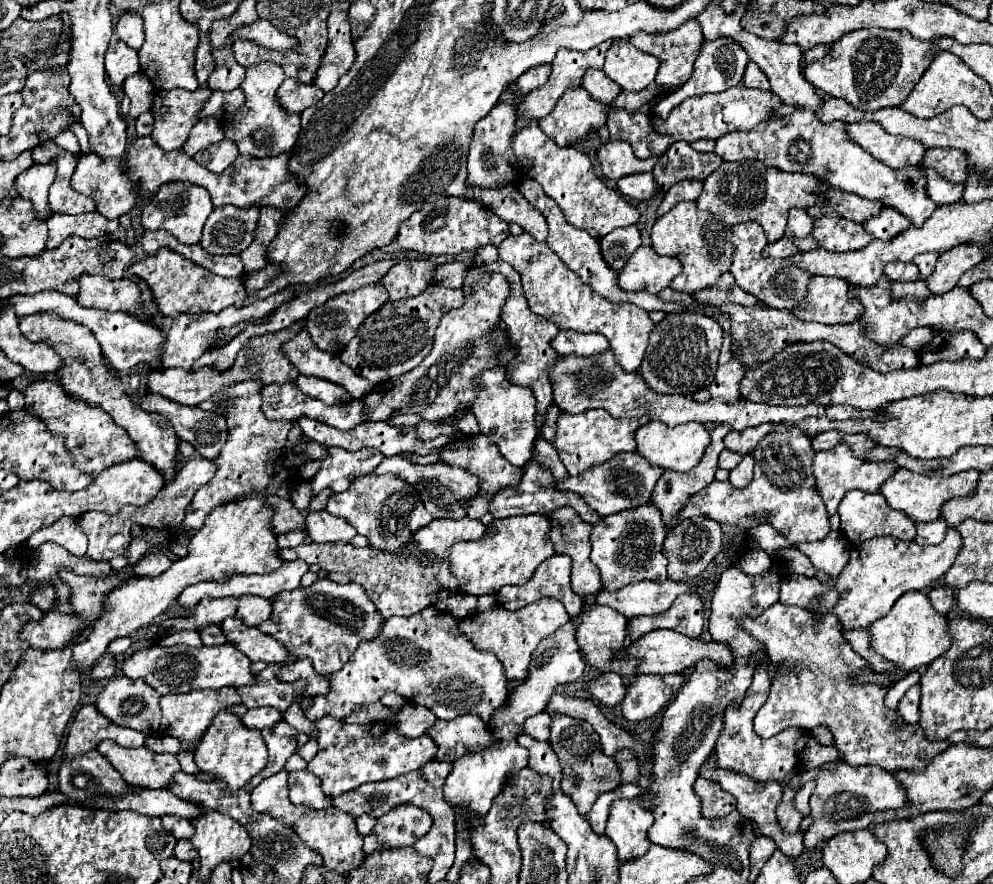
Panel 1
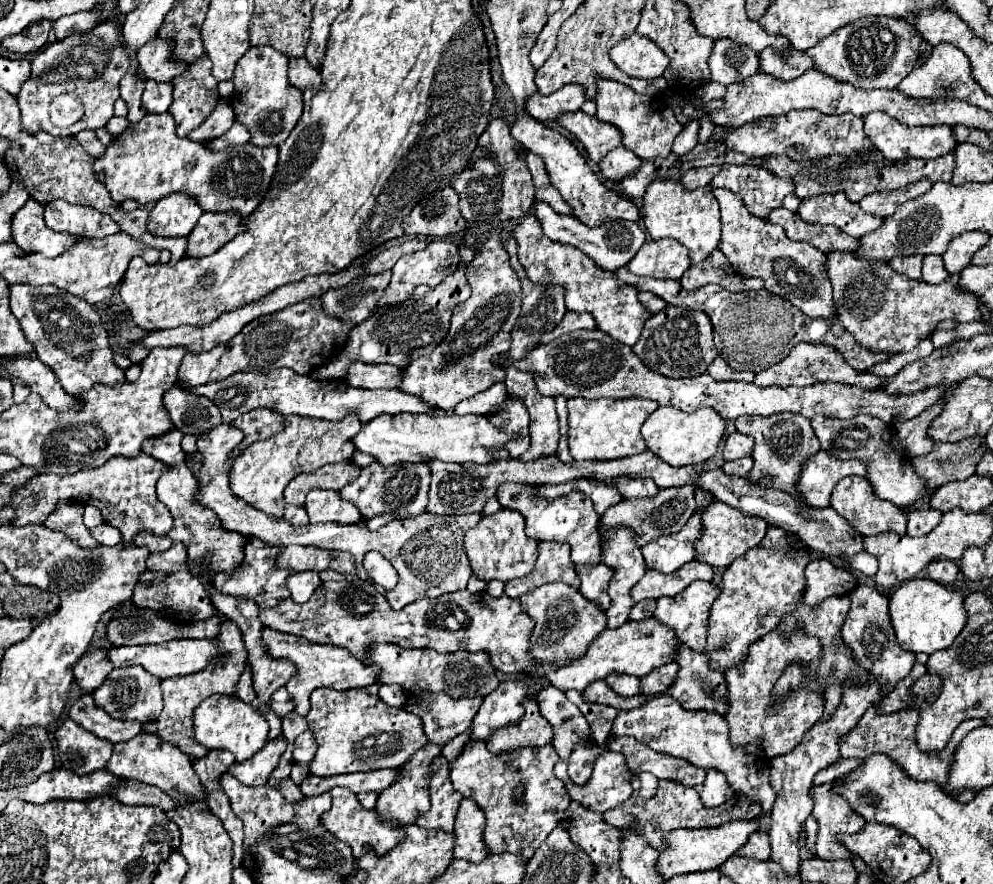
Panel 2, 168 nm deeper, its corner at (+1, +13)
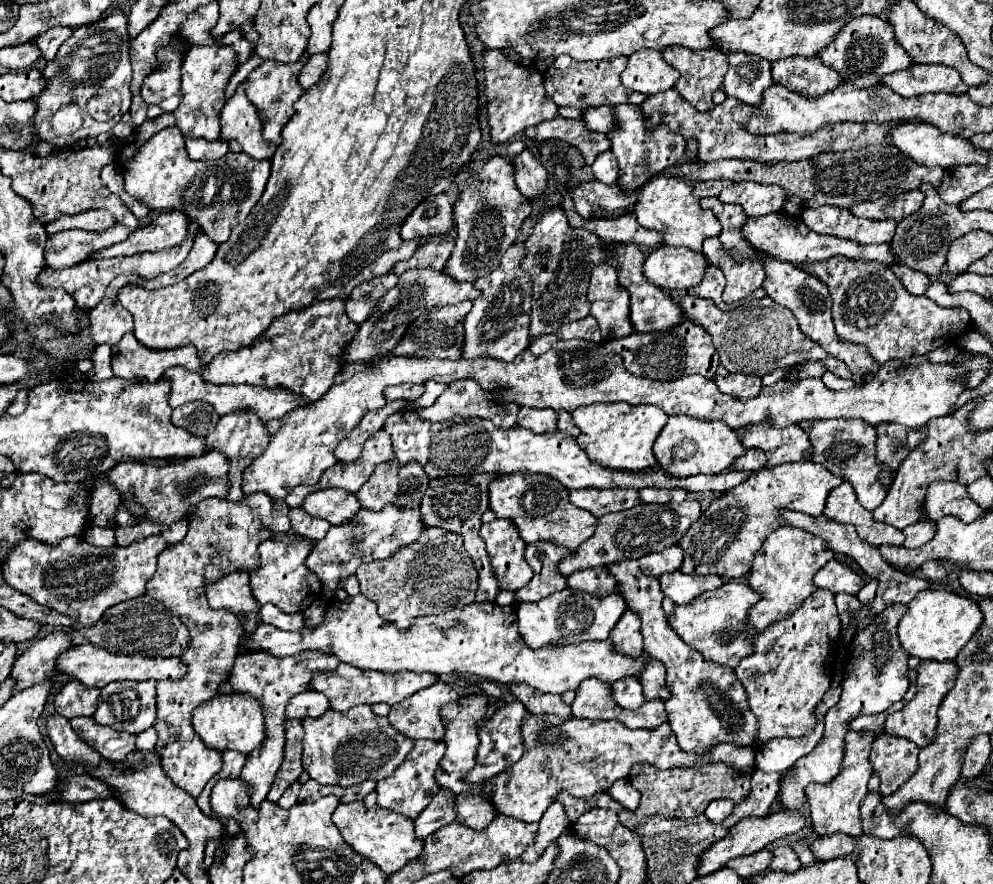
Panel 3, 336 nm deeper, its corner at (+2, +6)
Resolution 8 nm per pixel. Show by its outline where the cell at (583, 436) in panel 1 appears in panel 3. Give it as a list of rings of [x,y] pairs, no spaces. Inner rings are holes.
[[[625,402],[591,404],[577,408],[571,416],[581,430],[577,444],[593,462],[605,464],[607,468],[621,468],[631,472],[659,466],[653,456],[653,444],[661,434],[661,428],[667,424],[667,414],[659,406],[631,406]]]

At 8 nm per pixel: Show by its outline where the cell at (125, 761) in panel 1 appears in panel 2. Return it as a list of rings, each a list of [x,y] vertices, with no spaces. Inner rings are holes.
[[[140,733],[138,737],[134,737],[130,741],[114,743],[114,753],[110,757],[108,771],[112,771],[118,777],[128,777],[128,779],[136,779],[136,781],[142,781],[148,785],[156,785],[180,805],[206,803],[206,791],[204,791],[198,775],[192,769],[190,757],[182,755],[182,751],[176,745],[162,741],[158,735]],[[188,797],[192,797],[196,803],[188,803]]]

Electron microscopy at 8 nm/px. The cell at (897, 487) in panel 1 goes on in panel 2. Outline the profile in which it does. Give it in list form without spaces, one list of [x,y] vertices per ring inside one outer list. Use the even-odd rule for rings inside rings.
[[[814,415],[812,429],[824,451],[828,451],[838,459],[860,459],[866,465],[868,469],[866,479],[872,483],[876,497],[892,501],[900,509],[910,509],[928,493],[924,477],[918,477],[912,465],[892,451],[890,425],[886,425],[884,421],[878,421],[876,417],[870,415],[858,415],[854,419],[830,419],[824,415]]]

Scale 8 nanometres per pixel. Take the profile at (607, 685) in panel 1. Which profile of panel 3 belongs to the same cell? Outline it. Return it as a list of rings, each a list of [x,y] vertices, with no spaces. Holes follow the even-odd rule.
[[[627,676],[625,680],[617,680],[613,684],[613,698],[621,708],[627,708],[627,710],[639,708],[645,702],[639,678],[629,678]]]

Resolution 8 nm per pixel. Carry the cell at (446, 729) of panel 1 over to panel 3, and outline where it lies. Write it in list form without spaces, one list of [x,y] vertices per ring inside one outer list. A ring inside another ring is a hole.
[[[437,682],[395,704],[387,714],[387,720],[393,724],[393,728],[405,732],[405,736],[411,740],[443,740],[445,726],[439,710],[443,704],[457,700],[459,694],[449,684]]]

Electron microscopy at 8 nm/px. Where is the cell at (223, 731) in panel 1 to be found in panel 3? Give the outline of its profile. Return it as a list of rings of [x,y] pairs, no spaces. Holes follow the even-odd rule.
[[[217,692],[211,700],[203,702],[197,710],[193,710],[193,728],[199,734],[199,738],[209,746],[219,752],[223,750],[237,750],[243,754],[249,754],[253,748],[257,748],[263,740],[263,714],[251,696],[245,694],[221,694]]]

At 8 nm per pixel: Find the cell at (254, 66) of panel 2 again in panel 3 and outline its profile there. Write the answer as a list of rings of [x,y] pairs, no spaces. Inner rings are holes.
[[[305,52],[303,60],[297,60],[293,64],[283,64],[277,60],[265,60],[257,70],[251,72],[251,76],[245,80],[247,86],[247,96],[249,100],[259,108],[261,120],[263,120],[263,136],[273,142],[273,144],[281,144],[281,128],[289,122],[289,118],[295,114],[293,104],[301,98],[303,88],[299,86],[299,72],[301,72],[301,64],[305,64],[305,60],[309,60],[309,52]]]

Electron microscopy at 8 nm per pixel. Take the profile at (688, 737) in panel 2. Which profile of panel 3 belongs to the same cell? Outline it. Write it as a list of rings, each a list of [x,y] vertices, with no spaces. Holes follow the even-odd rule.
[[[529,712],[523,720],[521,734],[525,752],[521,760],[491,780],[491,800],[499,814],[523,822],[539,822],[549,804],[557,800],[559,792],[569,792],[575,798],[591,798],[603,790],[609,790],[615,780],[627,778],[631,766],[637,762],[649,762],[659,770],[715,762],[725,762],[731,766],[751,764],[739,772],[755,768],[753,748],[717,744],[709,754],[703,756],[697,756],[695,752],[683,752],[669,724],[661,724],[655,730],[629,730],[617,720],[581,720],[575,716],[561,720],[553,714]]]

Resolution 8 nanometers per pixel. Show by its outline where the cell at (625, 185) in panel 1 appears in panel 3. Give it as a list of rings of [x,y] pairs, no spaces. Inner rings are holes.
[[[611,150],[603,152],[601,156],[597,156],[597,160],[593,162],[593,174],[599,182],[603,184],[615,184],[617,176],[619,176],[619,168],[617,168],[617,160],[613,156]]]

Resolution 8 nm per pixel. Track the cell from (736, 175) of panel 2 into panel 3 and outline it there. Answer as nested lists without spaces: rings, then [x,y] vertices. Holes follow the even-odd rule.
[[[735,182],[719,196],[725,204],[739,204],[747,216],[765,216],[781,212],[785,204],[785,190],[781,186],[763,186],[755,182]]]

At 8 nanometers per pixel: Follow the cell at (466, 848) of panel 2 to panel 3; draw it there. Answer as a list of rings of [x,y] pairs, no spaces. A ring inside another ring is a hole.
[[[461,792],[461,796],[455,796],[455,812],[457,822],[473,830],[483,830],[497,814],[489,800],[471,792]]]

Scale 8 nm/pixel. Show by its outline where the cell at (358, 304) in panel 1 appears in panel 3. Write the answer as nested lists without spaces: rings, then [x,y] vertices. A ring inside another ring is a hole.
[[[387,272],[383,276],[377,276],[369,282],[359,284],[353,294],[347,300],[347,314],[355,324],[365,322],[373,308],[377,306],[377,300],[381,296],[385,296],[385,292],[389,292],[393,286],[397,284],[397,274],[395,272]]]

